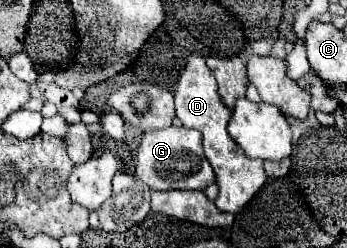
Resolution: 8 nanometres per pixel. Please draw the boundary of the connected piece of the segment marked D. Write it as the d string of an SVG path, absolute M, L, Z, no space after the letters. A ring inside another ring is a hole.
M190 55L188 65L182 71L178 83L176 83L176 117L182 121L184 127L198 129L202 133L202 147L204 155L210 161L214 173L216 173L216 185L218 185L218 197L216 207L226 213L238 213L242 207L254 197L254 193L264 185L266 171L262 159L248 159L242 149L234 143L234 139L228 135L226 125L230 121L232 111L218 99L216 95L216 83L214 75L210 75L210 69L206 67L204 59L200 55Z

